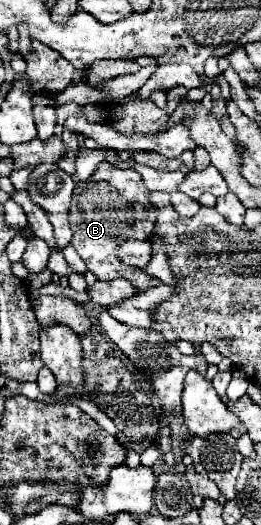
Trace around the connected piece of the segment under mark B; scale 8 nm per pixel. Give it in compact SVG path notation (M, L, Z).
M101 164L99 170L87 178L85 182L79 182L73 192L73 204L69 210L69 224L73 230L71 246L77 250L81 260L87 264L87 270L97 276L97 280L113 280L113 278L125 278L129 280L137 292L145 292L159 284L161 280L155 276L145 274L141 268L127 266L117 258L117 250L127 240L149 240L155 220L157 220L157 208L153 204L137 204L115 208L115 206L99 206L99 198L109 200L123 200L123 198L149 198L149 190L143 184L143 178L135 170L121 170L113 164Z

